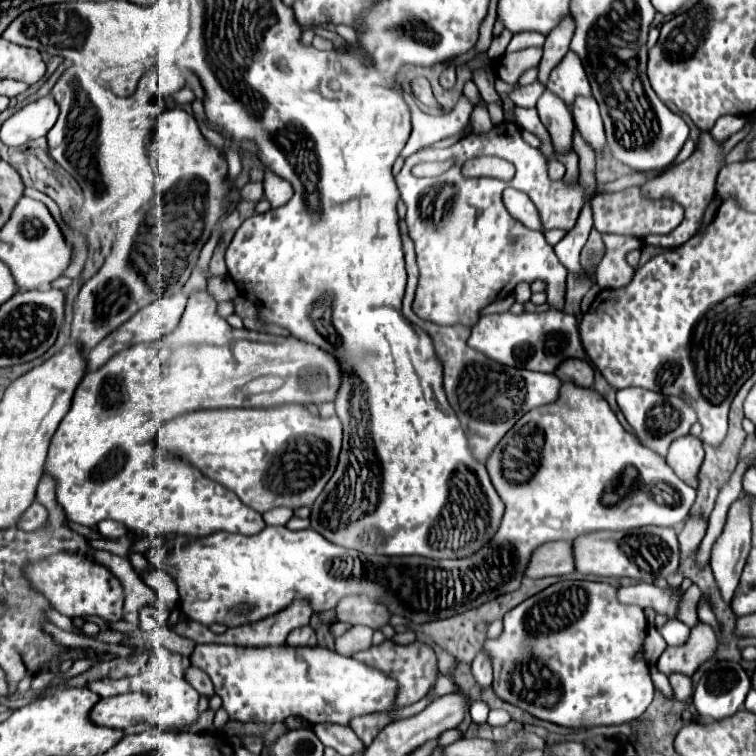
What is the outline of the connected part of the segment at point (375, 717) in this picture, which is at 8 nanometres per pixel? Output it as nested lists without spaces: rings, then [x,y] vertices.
[[[368,713],[368,717],[354,717],[350,721],[350,727],[363,743],[369,746],[386,723],[390,721],[388,717],[384,717],[384,713]]]

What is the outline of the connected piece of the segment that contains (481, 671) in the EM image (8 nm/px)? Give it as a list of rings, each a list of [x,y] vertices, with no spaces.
[[[484,649],[476,655],[476,659],[472,661],[472,673],[476,677],[476,681],[482,687],[488,687],[492,683],[492,661],[488,657],[488,653],[484,653]]]

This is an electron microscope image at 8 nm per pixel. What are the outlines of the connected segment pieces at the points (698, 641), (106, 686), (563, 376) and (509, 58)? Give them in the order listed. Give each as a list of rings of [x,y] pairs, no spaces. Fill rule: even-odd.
[[[698,623],[686,645],[668,647],[656,663],[656,669],[664,675],[668,673],[684,673],[692,677],[700,665],[712,659],[718,651],[718,639],[710,625]]]
[[[96,679],[88,681],[88,689],[94,693],[100,693],[100,697],[110,697],[110,695],[120,695],[120,679]]]
[[[582,359],[564,361],[564,365],[560,365],[560,369],[556,369],[554,375],[558,375],[560,381],[570,381],[580,387],[592,387],[592,383],[594,383],[594,371]]]
[[[522,49],[522,51],[516,51],[516,53],[504,53],[502,59],[500,59],[500,79],[508,85],[516,85],[520,75],[530,69],[530,67],[536,67],[540,63],[540,57],[542,57],[542,49]]]

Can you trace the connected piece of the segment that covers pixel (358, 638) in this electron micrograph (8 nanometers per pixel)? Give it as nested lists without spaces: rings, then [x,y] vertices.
[[[354,625],[336,639],[336,651],[340,655],[354,655],[356,651],[372,647],[372,629],[366,625]]]

